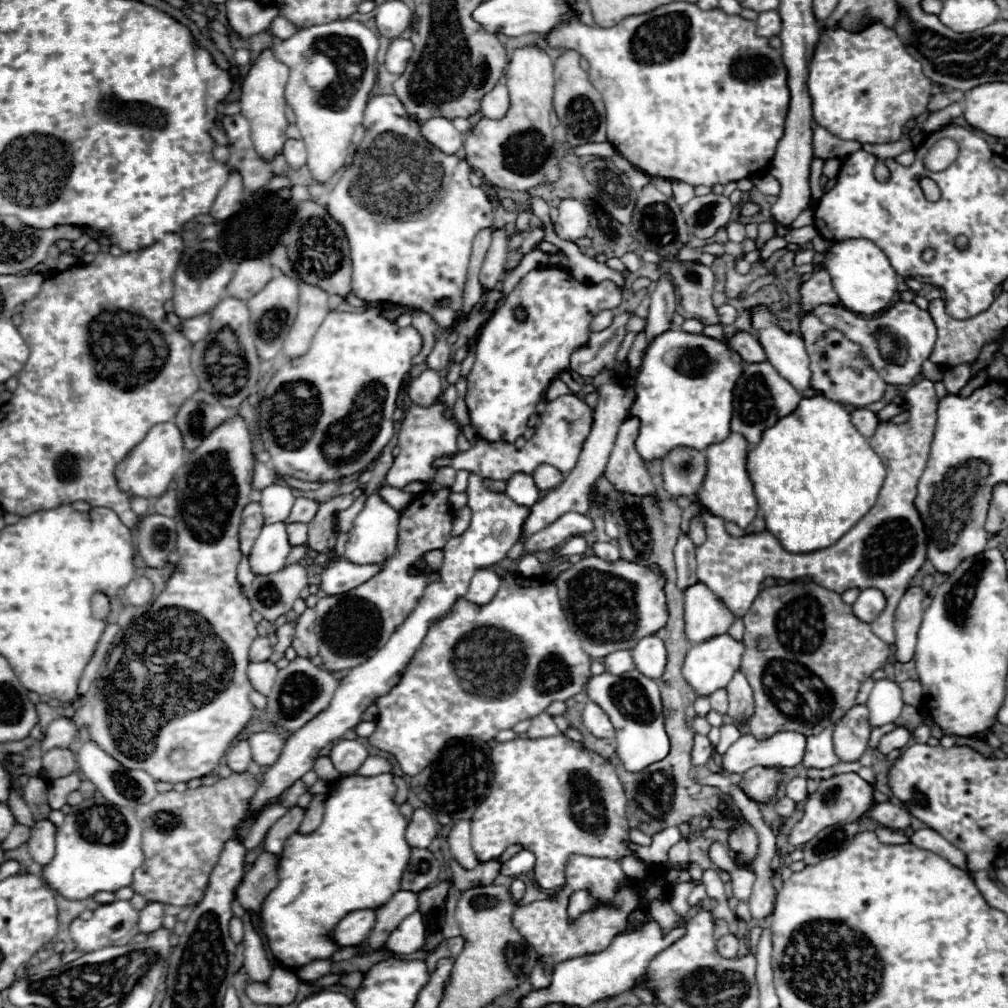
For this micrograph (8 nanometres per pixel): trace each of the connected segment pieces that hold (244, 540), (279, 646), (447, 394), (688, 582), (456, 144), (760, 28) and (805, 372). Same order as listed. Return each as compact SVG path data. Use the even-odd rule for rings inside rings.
M250 502L242 512L242 524L240 524L240 552L246 556L250 554L250 548L254 540L258 538L260 530L264 526L262 508L258 502Z
M284 624L276 630L276 636L278 636L278 642L274 646L274 652L270 656L270 662L278 662L282 656L284 656L284 650L290 646L292 642L292 636L294 636L294 624Z
M450 385L443 393L443 398L444 398L444 404L446 404L446 412L444 412L445 416L453 416L453 408L455 401L457 400L457 390L455 385Z
M680 534L676 548L674 548L674 560L676 560L676 572L678 572L678 588L684 590L686 586L692 586L696 578L696 546L688 538L688 534Z
M434 116L422 122L420 132L430 144L440 148L444 154L456 154L464 144L464 136L454 128L452 120L442 116Z
M776 10L770 12L762 12L756 20L756 34L770 38L770 36L778 36L780 34L780 16Z
M768 306L750 308L750 316L752 316L752 326L754 326L756 334L758 334L758 342L762 344L768 362L778 370L778 374L782 374L782 378L786 378L802 396L816 394L814 390L810 390L810 368L808 368L810 360L808 360L808 354L804 350L802 338L798 334L784 332Z

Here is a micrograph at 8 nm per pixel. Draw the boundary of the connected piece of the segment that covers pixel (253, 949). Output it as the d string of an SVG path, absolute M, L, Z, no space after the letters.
M244 916L244 942L246 942L246 952L244 952L244 968L254 982L266 982L272 976L272 964L266 956L262 938L252 926L250 916Z

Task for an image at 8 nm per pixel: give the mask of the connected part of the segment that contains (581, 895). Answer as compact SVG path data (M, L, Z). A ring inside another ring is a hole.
M588 888L576 890L576 892L572 892L570 898L568 898L568 908L566 908L568 920L574 922L574 920L576 920L578 916L582 916L584 912L590 912L590 910L594 910L594 908L598 908L598 906L606 906L606 904L608 904L608 902L598 900Z

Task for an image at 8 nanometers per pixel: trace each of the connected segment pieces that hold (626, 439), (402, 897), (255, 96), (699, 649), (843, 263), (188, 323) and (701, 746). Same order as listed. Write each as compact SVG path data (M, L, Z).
M628 418L626 422L622 422L618 430L618 438L614 442L614 450L610 454L610 462L604 470L604 476L622 494L648 496L658 500L652 478L634 448L636 436L638 436L638 420Z
M398 890L390 898L390 902L386 902L376 910L378 918L376 918L374 934L370 934L370 938L364 940L364 946L368 950L378 950L386 942L390 930L394 930L406 916L410 916L416 910L418 910L418 892Z
M264 48L260 52L260 56L254 60L252 68L248 70L246 78L240 84L240 106L242 106L242 116L250 122L252 128L252 142L254 148L260 156L264 158L274 158L280 150L282 144L286 142L286 126L288 120L284 116L284 108L286 108L286 98L284 98L284 86L288 80L288 66L284 62L280 62L272 48Z
M720 634L720 636L714 636L710 640L706 640L706 642L694 644L688 650L682 674L690 682L690 686L696 690L696 694L708 696L714 690L724 688L730 682L730 678L734 676L734 672L740 668L742 654L744 654L744 642L742 640L736 640L730 634Z
M856 238L856 240L834 242L830 246L830 250L826 252L826 258L824 258L822 266L830 272L832 286L836 290L840 302L848 310L854 310L856 314L874 316L874 314L882 312L892 302L892 298L896 294L898 274L892 268L886 254L870 240Z
M200 314L200 316L194 316L194 318L182 320L182 324L180 324L182 334L184 334L192 344L204 340L206 334L208 334L208 328L210 328L210 314Z
M696 734L694 736L694 748L692 748L692 764L698 766L698 764L706 764L708 758L712 754L712 744L708 740L708 736L702 736L702 734Z

